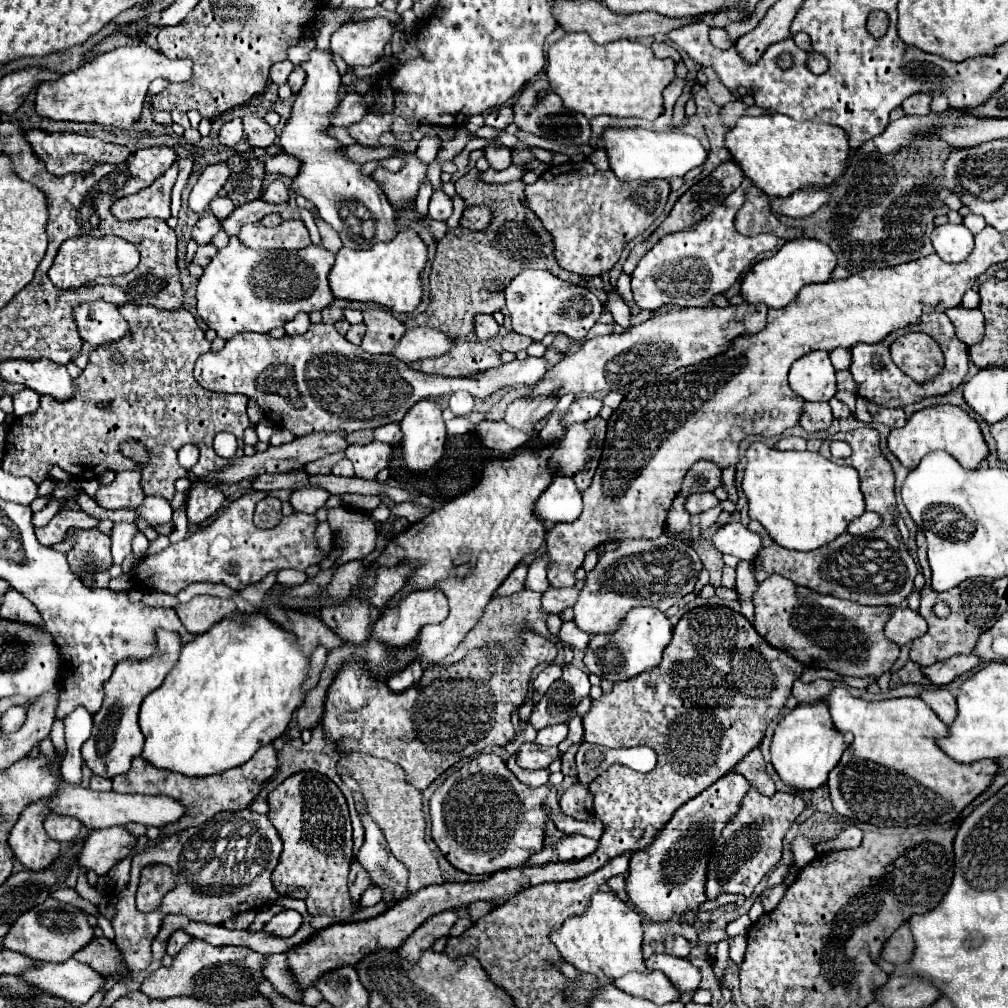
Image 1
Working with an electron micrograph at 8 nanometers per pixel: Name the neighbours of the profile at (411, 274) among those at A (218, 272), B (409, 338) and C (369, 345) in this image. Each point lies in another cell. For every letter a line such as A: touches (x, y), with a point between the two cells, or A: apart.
A: touches (328, 278)
B: apart
C: touches (384, 307)

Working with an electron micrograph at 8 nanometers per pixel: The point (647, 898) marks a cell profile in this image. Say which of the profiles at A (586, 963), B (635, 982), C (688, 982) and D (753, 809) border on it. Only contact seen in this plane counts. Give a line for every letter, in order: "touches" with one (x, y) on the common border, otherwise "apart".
A: touches (636, 909)
B: apart
C: apart
D: touches (718, 839)

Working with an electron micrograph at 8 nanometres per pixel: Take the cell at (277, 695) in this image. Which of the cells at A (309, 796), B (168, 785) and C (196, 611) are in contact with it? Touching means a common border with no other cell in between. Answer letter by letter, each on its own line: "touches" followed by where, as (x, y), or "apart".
A: apart
B: touches (201, 776)
C: touches (213, 625)

